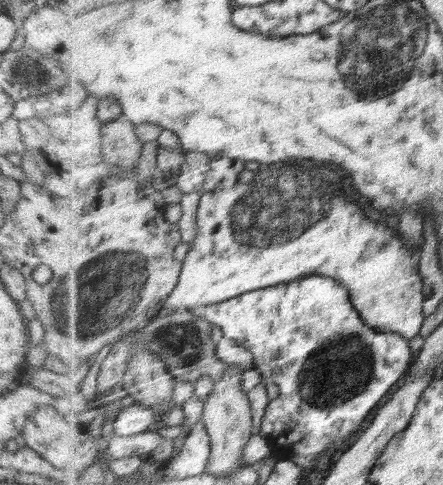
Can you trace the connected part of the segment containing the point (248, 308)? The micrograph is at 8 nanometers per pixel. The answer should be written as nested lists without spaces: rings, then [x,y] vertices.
[[[308,276],[192,311],[199,318],[208,318],[214,326],[219,326],[225,337],[252,350],[265,383],[274,382],[280,387],[280,395],[267,407],[260,432],[278,453],[278,461],[292,459],[297,454],[319,458],[325,452],[335,454],[337,450],[343,450],[341,444],[337,444],[341,434],[345,444],[349,444],[359,430],[368,427],[378,405],[391,393],[393,386],[406,379],[416,359],[411,352],[410,338],[365,322],[360,310],[353,304],[352,290],[332,276]]]

